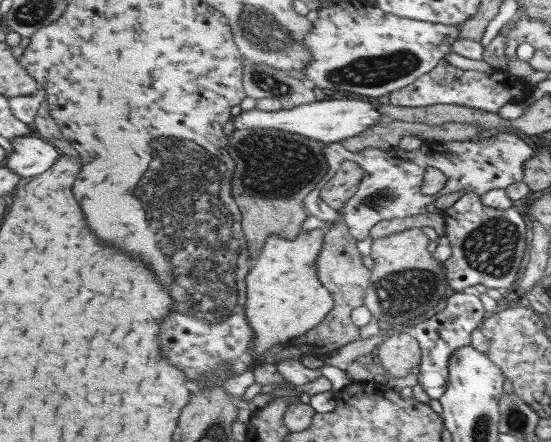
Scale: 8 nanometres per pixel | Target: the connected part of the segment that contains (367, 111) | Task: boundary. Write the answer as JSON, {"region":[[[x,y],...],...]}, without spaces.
{"region":[[[318,99],[312,103],[294,107],[292,109],[281,109],[276,111],[261,111],[252,108],[244,110],[237,116],[232,116],[233,125],[242,123],[242,129],[282,129],[290,133],[298,133],[304,137],[310,137],[314,141],[331,144],[341,142],[344,139],[353,138],[362,132],[382,124],[382,122],[393,121],[392,117],[384,115],[380,109],[380,104],[375,105],[372,102],[362,101],[360,99]]]}

